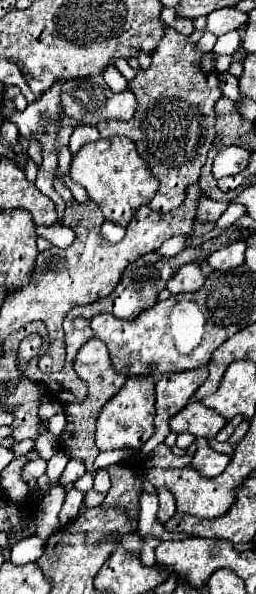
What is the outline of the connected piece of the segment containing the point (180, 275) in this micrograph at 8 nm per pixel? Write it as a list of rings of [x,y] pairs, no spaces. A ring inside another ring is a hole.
[[[197,263],[183,265],[167,283],[167,289],[171,293],[195,293],[205,283],[205,275]]]

